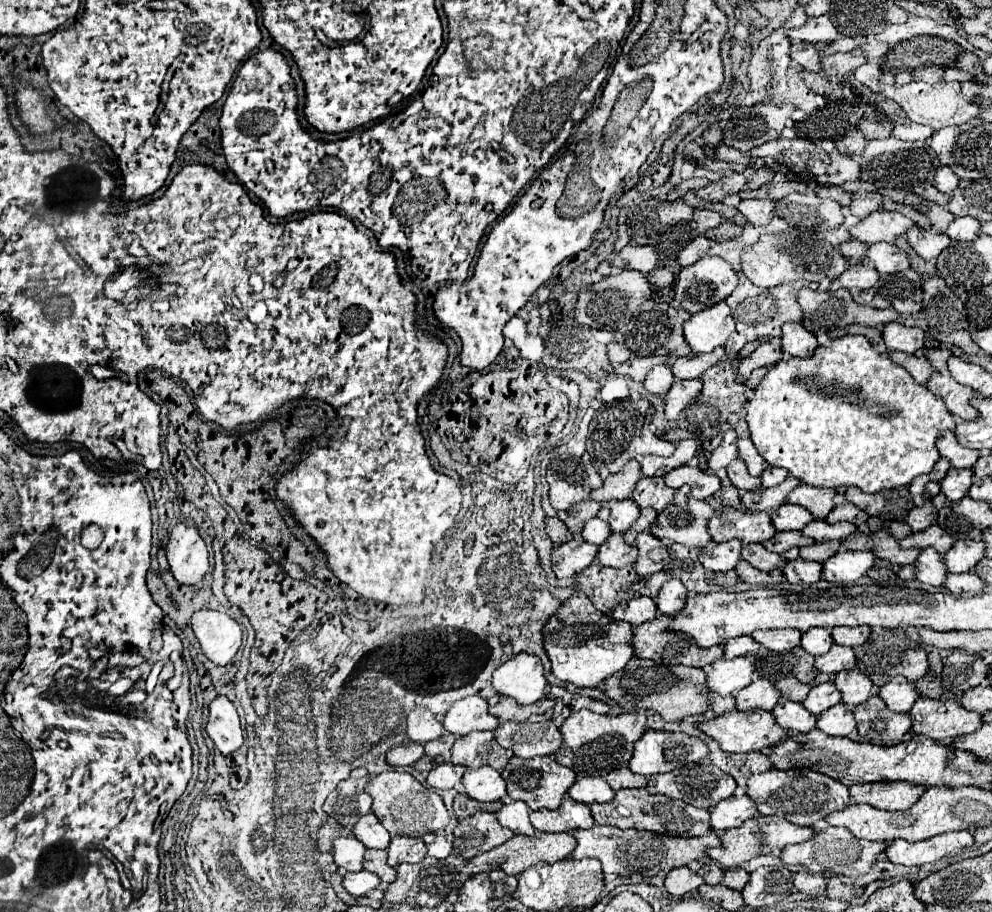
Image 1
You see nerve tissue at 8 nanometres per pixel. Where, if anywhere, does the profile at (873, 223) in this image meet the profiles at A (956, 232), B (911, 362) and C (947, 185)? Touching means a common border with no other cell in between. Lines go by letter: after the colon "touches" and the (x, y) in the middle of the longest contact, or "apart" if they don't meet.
A: apart
B: apart
C: apart

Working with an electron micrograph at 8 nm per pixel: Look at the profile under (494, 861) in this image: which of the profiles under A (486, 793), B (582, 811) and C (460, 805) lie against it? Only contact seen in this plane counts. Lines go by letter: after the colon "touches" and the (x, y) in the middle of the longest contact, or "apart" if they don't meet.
A: apart
B: touches (554, 831)
C: apart

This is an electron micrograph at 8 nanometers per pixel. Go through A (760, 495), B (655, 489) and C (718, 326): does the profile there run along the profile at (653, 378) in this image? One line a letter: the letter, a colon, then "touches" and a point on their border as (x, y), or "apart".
A: apart
B: apart
C: apart

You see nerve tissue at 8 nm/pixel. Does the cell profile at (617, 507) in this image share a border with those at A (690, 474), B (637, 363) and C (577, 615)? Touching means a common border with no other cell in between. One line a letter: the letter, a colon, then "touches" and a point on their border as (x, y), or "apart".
A: apart
B: apart
C: apart

